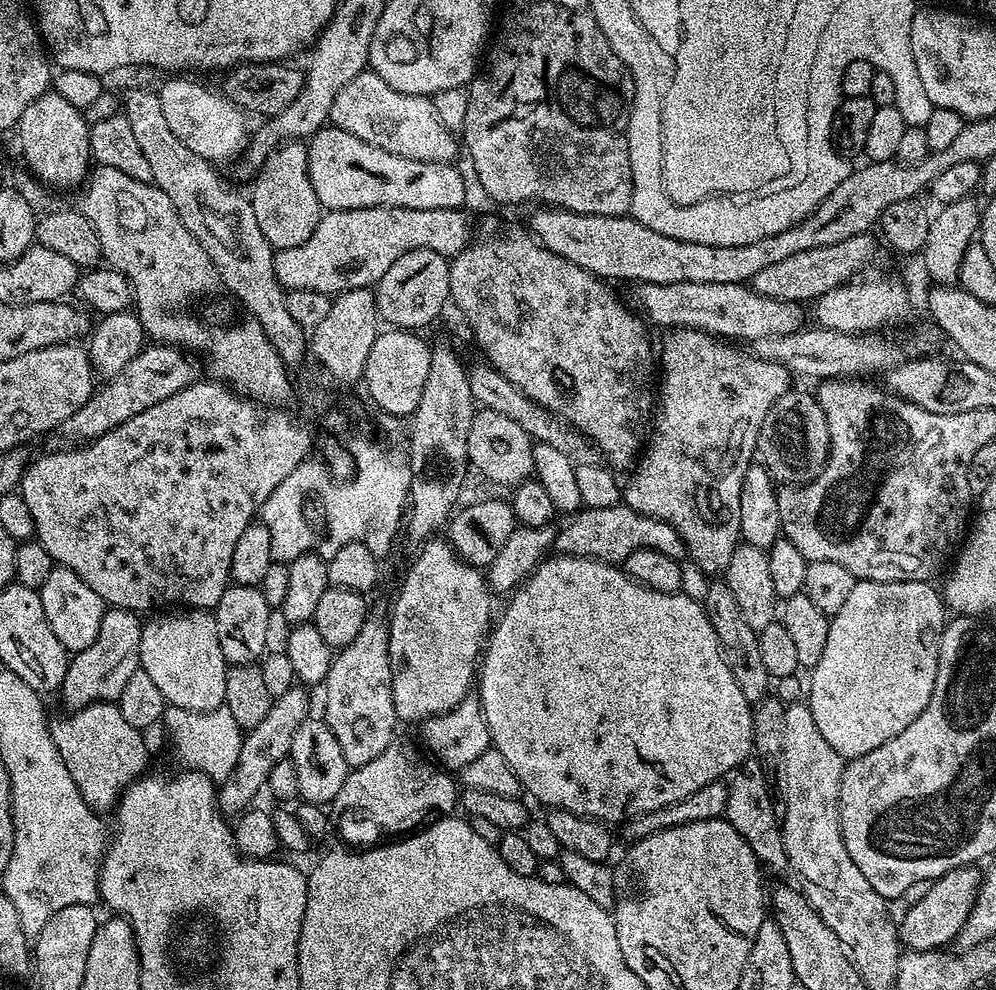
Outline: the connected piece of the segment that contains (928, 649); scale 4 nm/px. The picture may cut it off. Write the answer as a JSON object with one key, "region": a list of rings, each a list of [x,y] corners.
{"region":[[[861,580],[854,586],[854,590],[850,590],[850,598],[846,598],[842,610],[838,610],[838,614],[831,617],[826,638],[826,651],[822,653],[818,666],[810,672],[812,681],[808,684],[806,703],[808,709],[814,714],[814,723],[818,725],[822,738],[826,738],[826,742],[830,742],[830,746],[834,746],[836,753],[843,756],[845,761],[857,760],[862,754],[870,754],[870,750],[878,750],[882,742],[890,742],[890,738],[902,734],[902,730],[906,730],[906,726],[910,726],[910,722],[914,722],[914,718],[918,718],[918,714],[926,710],[930,702],[930,694],[934,694],[934,682],[938,674],[938,658],[940,657],[940,635],[944,632],[946,623],[946,615],[944,616],[946,605],[941,593],[937,589],[935,592],[932,586],[931,583],[922,580],[895,580],[894,582]]]}

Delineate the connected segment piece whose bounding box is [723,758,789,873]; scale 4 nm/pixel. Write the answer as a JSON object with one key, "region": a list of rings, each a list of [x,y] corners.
{"region":[[[749,758],[744,761],[742,767],[731,773],[727,781],[728,797],[726,798],[726,810],[723,819],[727,820],[742,838],[746,838],[746,846],[754,850],[757,860],[765,869],[772,872],[789,871],[786,850],[784,849],[784,833],[782,820],[778,815],[778,808],[772,805],[772,796],[768,793],[769,785],[762,774],[762,766],[759,760]]]}

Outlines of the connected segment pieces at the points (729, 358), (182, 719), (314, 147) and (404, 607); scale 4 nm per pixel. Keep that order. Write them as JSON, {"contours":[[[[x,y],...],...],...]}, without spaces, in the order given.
{"contours":[[[[673,328],[665,336],[668,337],[664,340],[664,353],[661,356],[659,353],[658,356],[659,371],[660,368],[664,371],[661,376],[660,373],[658,376],[658,407],[655,409],[654,419],[650,424],[650,435],[647,437],[646,447],[631,469],[633,472],[628,484],[626,480],[623,485],[622,500],[634,510],[674,526],[674,530],[678,530],[678,534],[688,551],[687,559],[693,560],[706,575],[719,577],[730,562],[730,554],[736,549],[736,545],[741,543],[738,502],[742,490],[742,478],[749,466],[754,463],[754,457],[757,455],[756,443],[758,442],[758,434],[762,430],[762,422],[766,418],[770,406],[774,406],[774,402],[778,402],[778,398],[782,398],[782,394],[786,394],[793,387],[794,377],[791,372],[786,370],[786,366],[782,366],[778,362],[763,360],[761,356],[748,350],[743,352],[740,349],[743,347],[732,342],[725,342],[721,337],[714,336],[709,332],[700,332],[696,328]]],[[[168,706],[164,710],[162,724],[163,727],[168,727],[168,736],[172,739],[172,752],[180,766],[187,771],[209,776],[217,786],[226,782],[226,778],[230,778],[230,770],[238,766],[238,754],[244,736],[228,708],[221,706],[210,709],[209,712],[195,712]]],[[[325,126],[312,135],[306,144],[308,150],[308,173],[310,186],[318,198],[321,209],[329,212],[358,210],[359,208],[409,208],[410,210],[463,209],[464,176],[456,169],[455,163],[431,164],[429,161],[412,161],[410,158],[378,150],[362,138],[354,138],[346,130],[335,126]]],[[[433,538],[431,540],[425,540],[423,544],[419,545],[418,551],[420,552],[417,554],[416,557],[412,560],[412,565],[409,566],[408,569],[404,572],[404,577],[400,580],[400,589],[396,592],[396,601],[392,604],[392,612],[389,611],[387,613],[388,617],[388,637],[390,638],[390,670],[392,671],[392,693],[394,694],[394,710],[396,711],[397,717],[401,721],[404,720],[417,720],[417,722],[423,722],[425,720],[429,720],[431,716],[441,716],[442,713],[448,712],[453,708],[454,706],[461,703],[461,701],[464,700],[464,697],[469,695],[470,689],[468,688],[471,686],[473,687],[474,681],[477,679],[478,676],[478,661],[481,659],[482,656],[482,649],[486,643],[486,635],[488,634],[490,630],[490,625],[493,623],[494,620],[494,612],[492,616],[492,599],[494,599],[493,593],[490,591],[490,585],[486,579],[485,573],[481,571],[481,569],[476,568],[472,564],[466,563],[463,558],[456,553],[455,550],[453,550],[451,544],[448,543],[447,539],[444,538]]]]}

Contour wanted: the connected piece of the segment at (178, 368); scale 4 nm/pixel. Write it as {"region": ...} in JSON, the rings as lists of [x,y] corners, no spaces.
{"region":[[[149,343],[141,348],[119,374],[111,377],[101,389],[93,391],[92,397],[66,422],[61,424],[58,432],[64,435],[68,442],[87,442],[96,440],[102,434],[114,430],[122,422],[134,418],[134,414],[142,414],[142,410],[150,410],[158,402],[166,402],[170,394],[178,394],[186,386],[197,383],[200,368],[196,365],[197,357],[174,344]]]}

